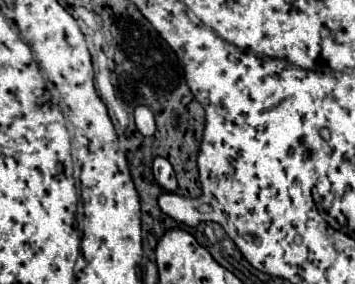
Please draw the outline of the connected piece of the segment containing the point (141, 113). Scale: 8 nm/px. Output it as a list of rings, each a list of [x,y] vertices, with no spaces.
[[[137,107],[135,113],[133,113],[133,119],[135,119],[135,125],[137,125],[137,131],[145,137],[151,137],[155,133],[155,119],[151,115],[151,111],[147,107]]]

